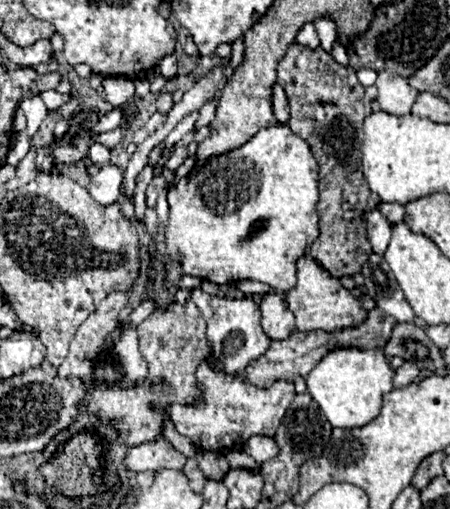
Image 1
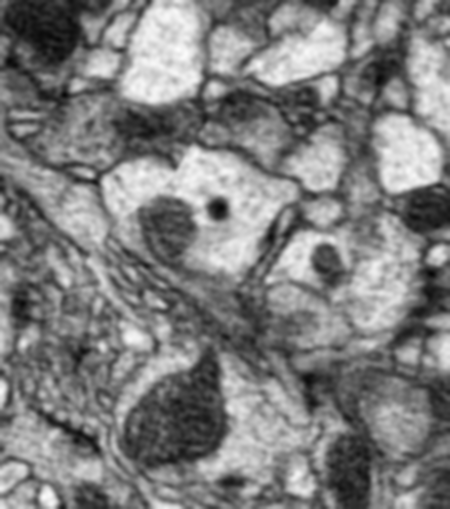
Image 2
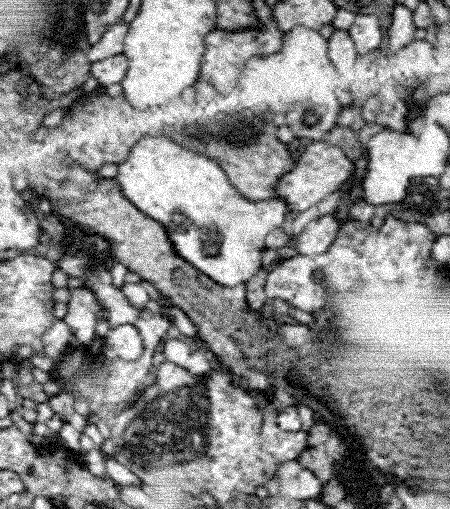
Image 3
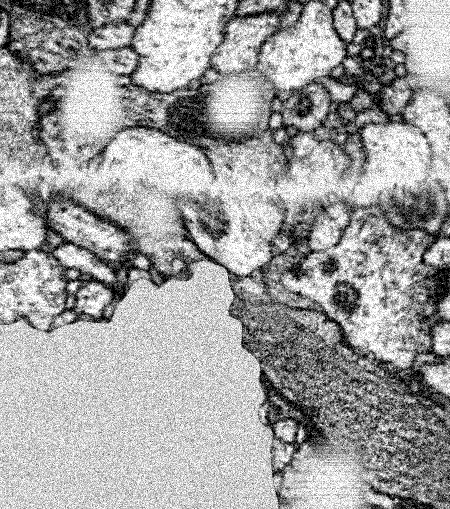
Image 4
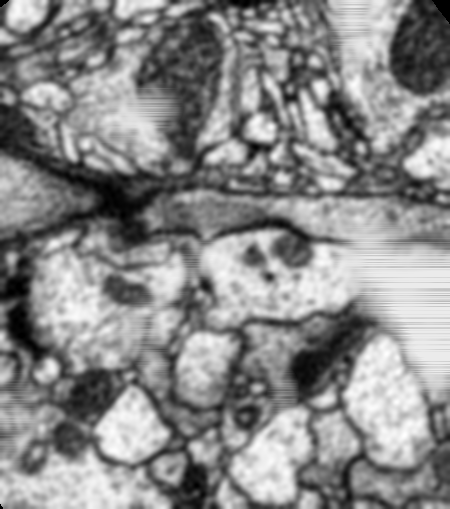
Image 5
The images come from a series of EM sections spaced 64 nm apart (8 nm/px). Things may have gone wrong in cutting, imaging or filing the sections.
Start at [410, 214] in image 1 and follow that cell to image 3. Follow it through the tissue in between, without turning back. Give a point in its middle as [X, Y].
[226, 52]

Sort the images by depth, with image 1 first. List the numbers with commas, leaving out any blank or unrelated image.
1, 2, 5, 3, 4

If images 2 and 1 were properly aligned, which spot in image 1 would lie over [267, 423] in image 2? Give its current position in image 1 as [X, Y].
[67, 318]

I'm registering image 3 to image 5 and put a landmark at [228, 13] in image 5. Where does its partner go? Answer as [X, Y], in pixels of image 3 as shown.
[99, 453]

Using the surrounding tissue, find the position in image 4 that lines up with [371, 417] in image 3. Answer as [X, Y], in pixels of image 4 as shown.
[359, 430]

